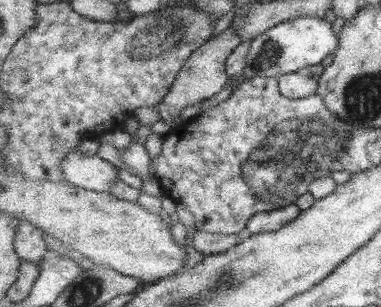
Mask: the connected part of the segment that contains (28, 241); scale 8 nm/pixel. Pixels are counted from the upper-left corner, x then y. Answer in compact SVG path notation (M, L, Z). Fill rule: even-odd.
M24 221L18 231L16 240L17 252L23 260L30 260L41 264L48 254L48 243L46 243L45 232L32 221Z

